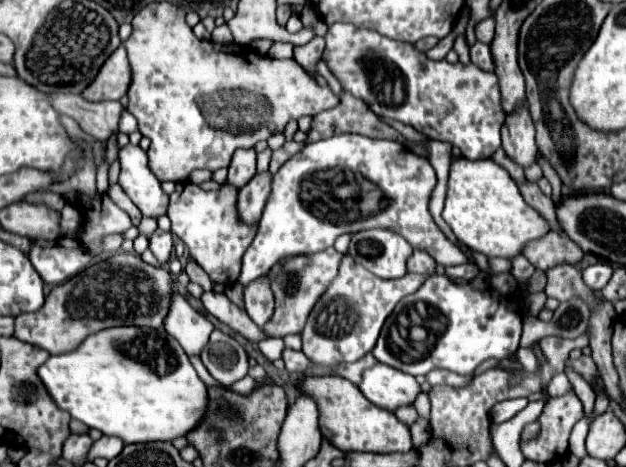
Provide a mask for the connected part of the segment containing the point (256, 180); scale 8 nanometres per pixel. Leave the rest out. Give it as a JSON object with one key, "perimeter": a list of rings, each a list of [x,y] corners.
{"perimeter":[[[256,172],[256,176],[240,190],[238,194],[238,212],[246,224],[258,224],[262,210],[270,198],[270,182],[272,174]]]}

